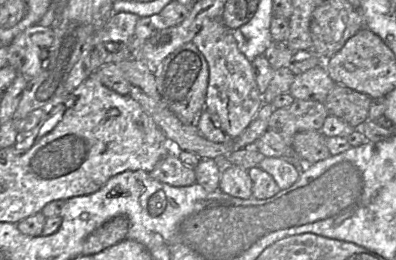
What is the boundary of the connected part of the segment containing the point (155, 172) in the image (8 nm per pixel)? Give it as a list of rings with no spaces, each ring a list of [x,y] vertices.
[[[172,147],[170,152],[149,172],[149,175],[160,182],[175,187],[189,186],[196,182],[194,168],[183,164]]]

